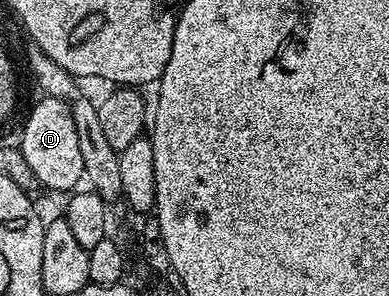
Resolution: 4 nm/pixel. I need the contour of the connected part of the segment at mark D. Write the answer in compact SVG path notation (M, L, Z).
M47 96L41 99L24 122L24 135L21 136L20 142L18 141L18 149L22 152L26 164L30 164L34 176L38 176L40 185L45 191L75 191L84 178L84 169L82 151L78 149L78 128L74 128L69 103Z

